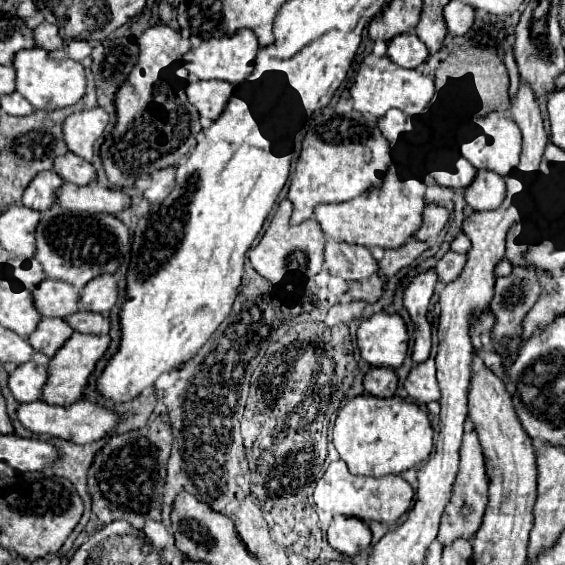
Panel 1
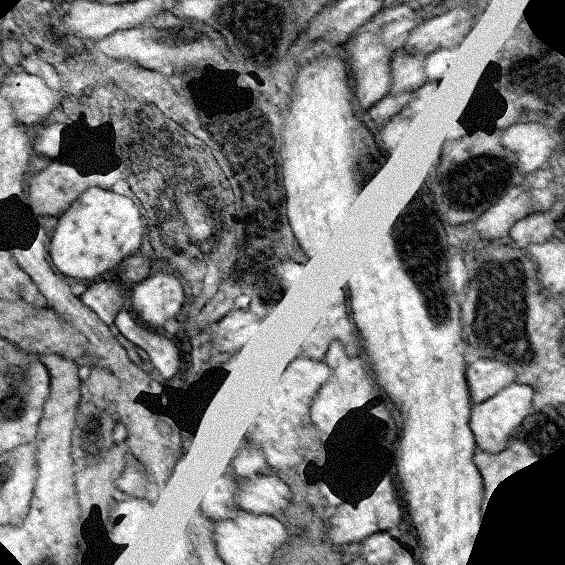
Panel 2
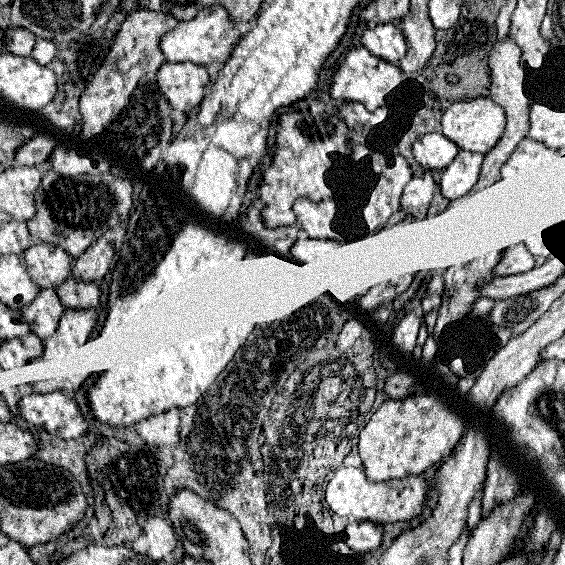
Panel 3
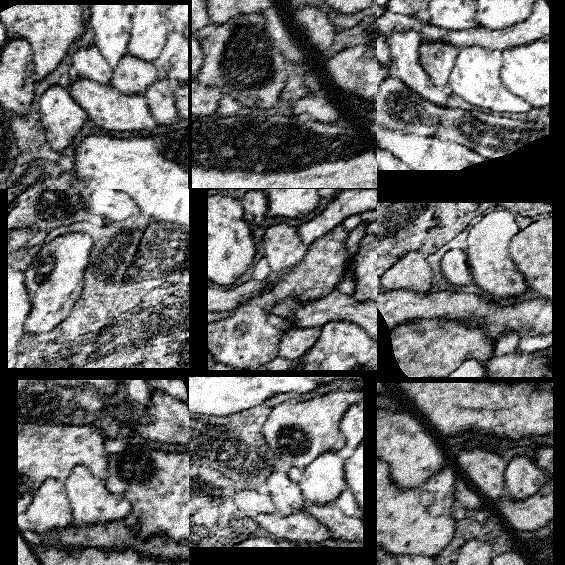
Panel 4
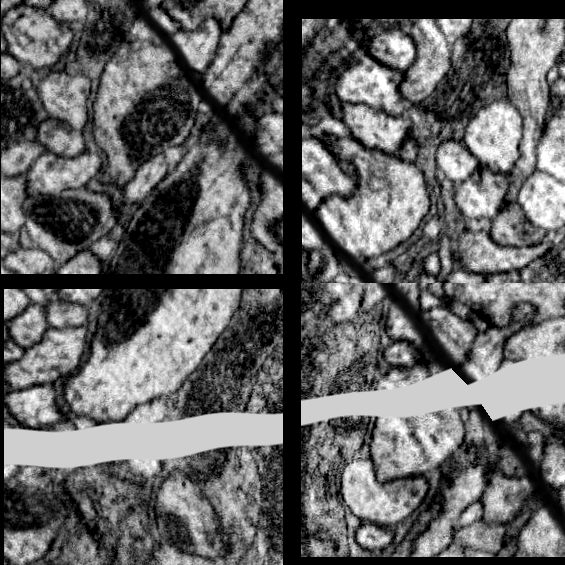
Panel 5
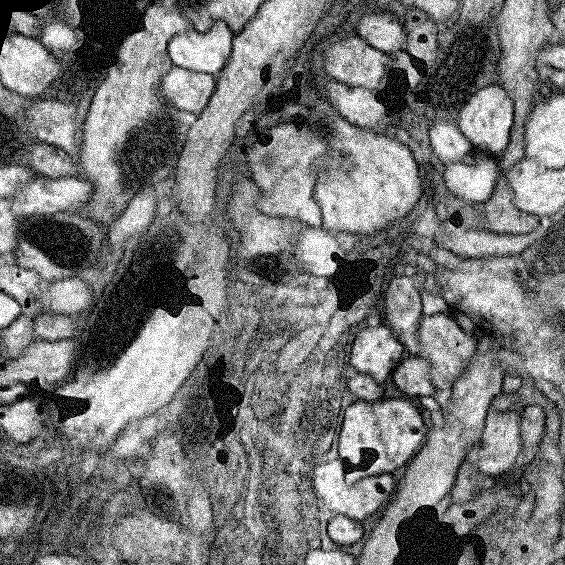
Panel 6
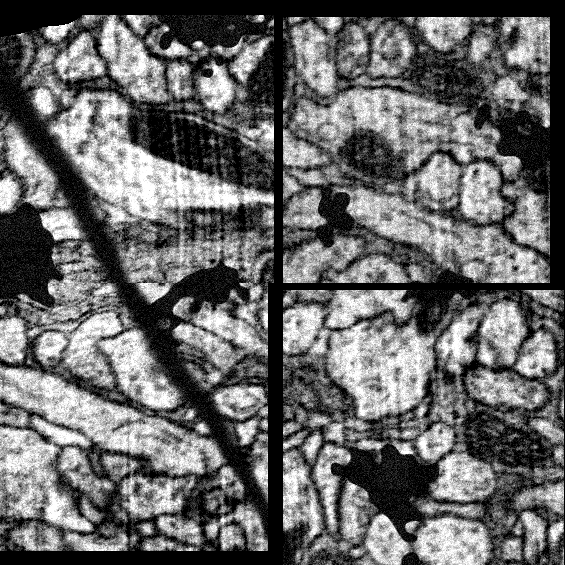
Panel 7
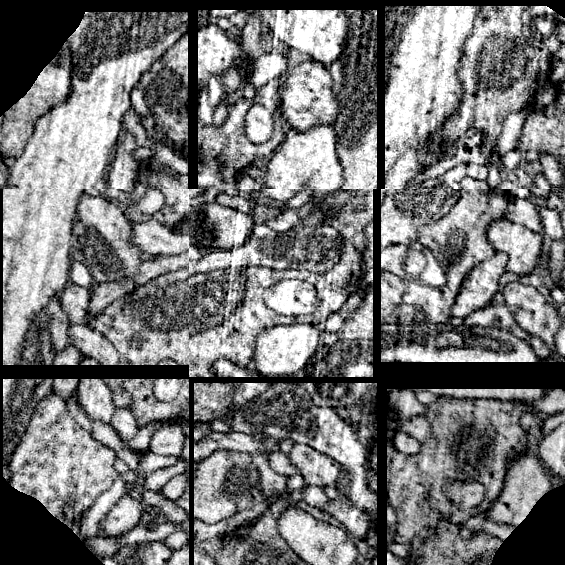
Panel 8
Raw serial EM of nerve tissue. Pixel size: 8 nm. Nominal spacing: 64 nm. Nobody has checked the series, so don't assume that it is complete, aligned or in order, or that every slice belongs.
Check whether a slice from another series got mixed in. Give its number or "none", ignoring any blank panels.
8

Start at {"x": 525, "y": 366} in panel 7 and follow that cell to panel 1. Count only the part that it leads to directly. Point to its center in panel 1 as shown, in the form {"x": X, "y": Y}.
{"x": 409, "y": 51}

